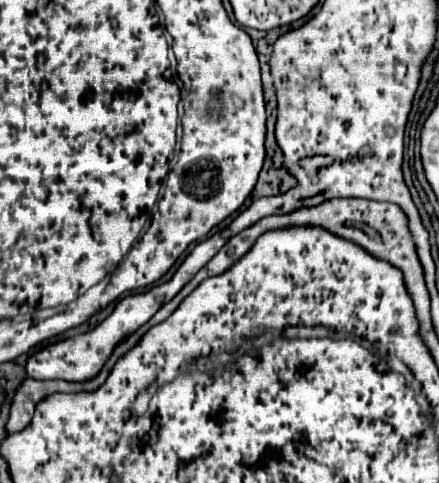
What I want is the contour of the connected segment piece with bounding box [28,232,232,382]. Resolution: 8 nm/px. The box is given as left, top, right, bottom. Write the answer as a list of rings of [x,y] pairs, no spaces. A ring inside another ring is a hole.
[[[216,232],[214,236],[210,236],[208,240],[196,244],[196,248],[188,254],[188,258],[182,262],[182,266],[176,270],[176,274],[172,276],[170,282],[156,286],[144,294],[132,294],[126,296],[124,300],[120,300],[114,308],[114,312],[94,330],[62,340],[58,344],[50,344],[46,348],[42,348],[38,354],[28,358],[28,376],[34,380],[68,380],[68,382],[86,382],[98,376],[98,372],[102,370],[104,362],[108,362],[110,354],[114,352],[114,348],[122,342],[122,338],[126,338],[128,334],[132,334],[134,330],[138,330],[142,324],[146,324],[166,302],[170,302],[192,278],[194,274],[206,266],[206,262],[216,256],[216,252],[228,242],[228,238],[232,236],[222,236],[222,232]]]

